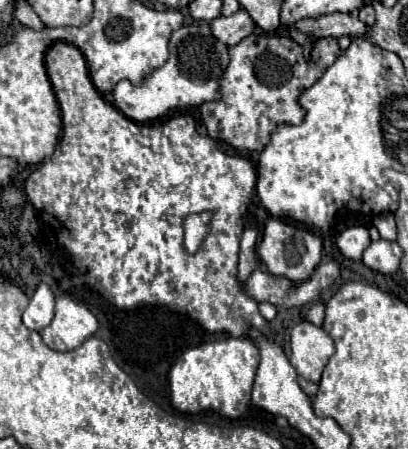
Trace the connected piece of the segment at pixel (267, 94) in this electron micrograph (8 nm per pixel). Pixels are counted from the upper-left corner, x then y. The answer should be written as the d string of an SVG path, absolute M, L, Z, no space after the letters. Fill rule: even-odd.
M247 35L241 43L229 47L229 65L219 83L221 97L199 107L209 137L221 139L239 151L261 151L277 125L297 125L303 121L305 111L299 105L301 91L309 89L317 79L321 79L321 75L339 55L341 49L333 37L317 39L311 53L305 55L303 45L291 37ZM287 75L291 75L289 81Z

